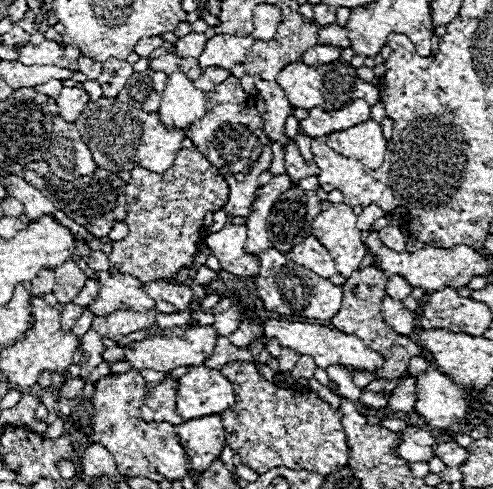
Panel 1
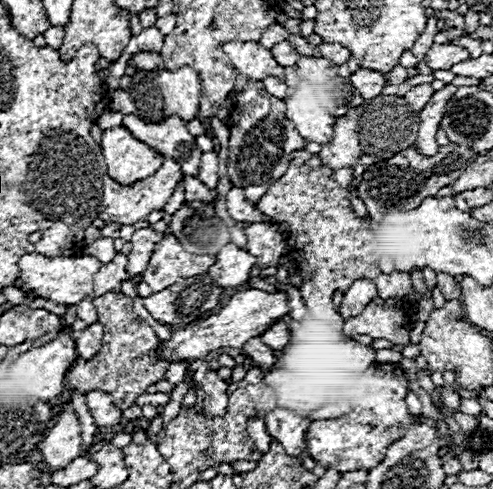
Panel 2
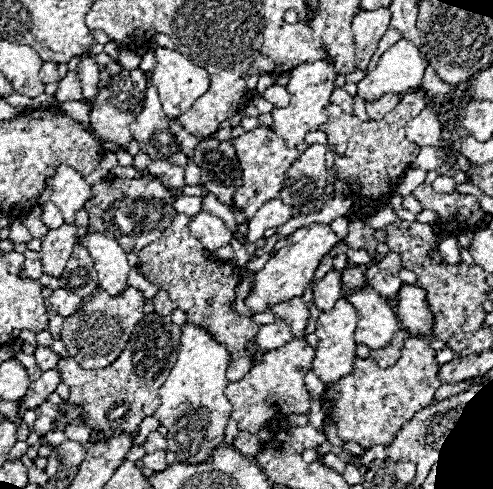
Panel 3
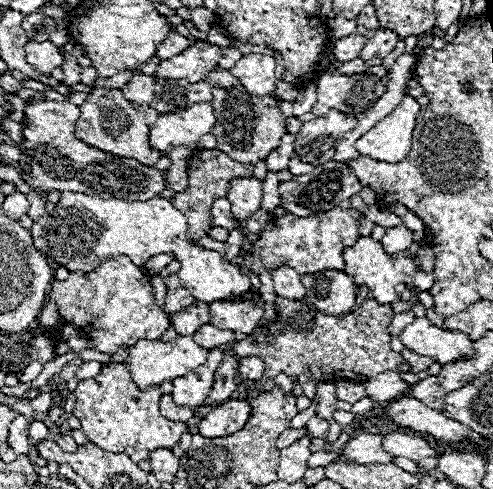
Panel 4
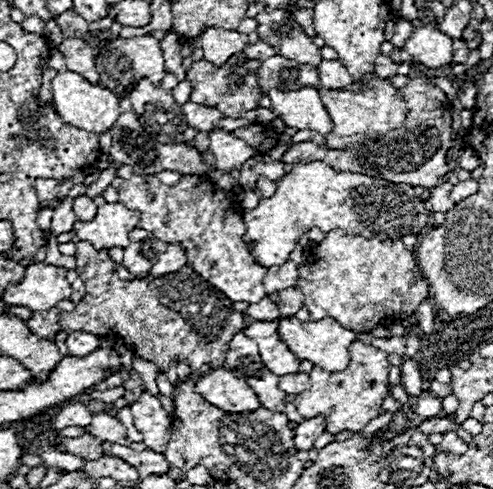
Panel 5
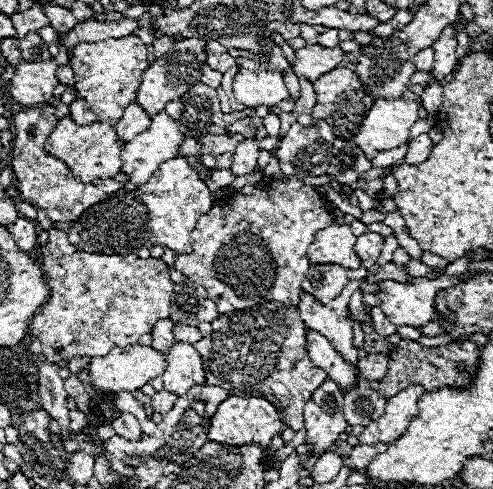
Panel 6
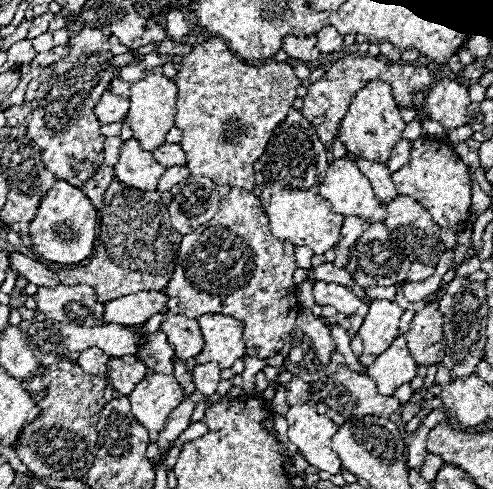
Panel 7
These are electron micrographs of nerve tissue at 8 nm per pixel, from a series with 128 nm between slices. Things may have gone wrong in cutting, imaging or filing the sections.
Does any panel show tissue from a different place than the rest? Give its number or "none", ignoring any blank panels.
none

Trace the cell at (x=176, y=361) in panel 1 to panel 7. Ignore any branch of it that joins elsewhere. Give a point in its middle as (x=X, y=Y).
(x=151, y=111)

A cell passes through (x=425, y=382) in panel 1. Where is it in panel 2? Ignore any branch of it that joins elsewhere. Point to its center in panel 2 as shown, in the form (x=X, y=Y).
(x=63, y=443)

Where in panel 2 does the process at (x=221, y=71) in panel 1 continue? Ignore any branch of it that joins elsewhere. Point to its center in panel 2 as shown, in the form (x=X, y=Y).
(x=275, y=88)

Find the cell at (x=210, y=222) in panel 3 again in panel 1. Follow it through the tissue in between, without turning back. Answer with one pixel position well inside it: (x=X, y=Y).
(x=228, y=245)

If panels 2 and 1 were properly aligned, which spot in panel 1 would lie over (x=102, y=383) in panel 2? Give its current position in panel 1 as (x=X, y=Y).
(x=390, y=367)

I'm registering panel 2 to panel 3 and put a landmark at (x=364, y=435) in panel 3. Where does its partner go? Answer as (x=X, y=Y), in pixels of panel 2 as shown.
(x=427, y=408)

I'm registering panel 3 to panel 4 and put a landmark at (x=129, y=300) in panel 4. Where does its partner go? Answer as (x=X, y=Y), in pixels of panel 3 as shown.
(x=271, y=374)

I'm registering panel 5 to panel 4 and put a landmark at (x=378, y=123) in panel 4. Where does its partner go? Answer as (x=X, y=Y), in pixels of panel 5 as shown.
(x=95, y=94)

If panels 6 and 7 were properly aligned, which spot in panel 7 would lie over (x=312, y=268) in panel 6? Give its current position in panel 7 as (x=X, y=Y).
(x=198, y=327)

